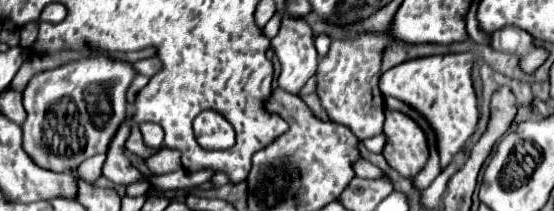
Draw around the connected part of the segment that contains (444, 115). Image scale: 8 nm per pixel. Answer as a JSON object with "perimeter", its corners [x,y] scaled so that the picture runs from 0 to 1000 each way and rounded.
{"perimeter":[[[805,256],[729,294],[686,360],[686,427],[751,531],[758,531],[776,607],[787,626],[787,711],[794,730],[798,806],[838,701],[841,664],[856,635],[863,588],[863,455],[852,379],[856,256]]]}

